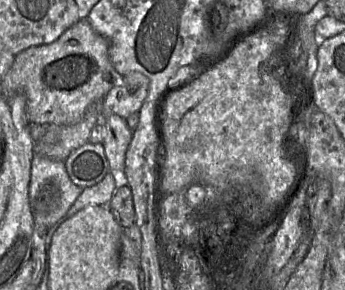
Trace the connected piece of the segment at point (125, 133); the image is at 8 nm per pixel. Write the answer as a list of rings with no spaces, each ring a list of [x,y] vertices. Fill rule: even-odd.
[[[118,115],[109,117],[101,116],[99,123],[105,128],[105,137],[102,143],[110,166],[118,186],[127,186],[128,181],[123,173],[125,157],[129,144],[132,140],[132,130],[127,126],[125,119]]]

